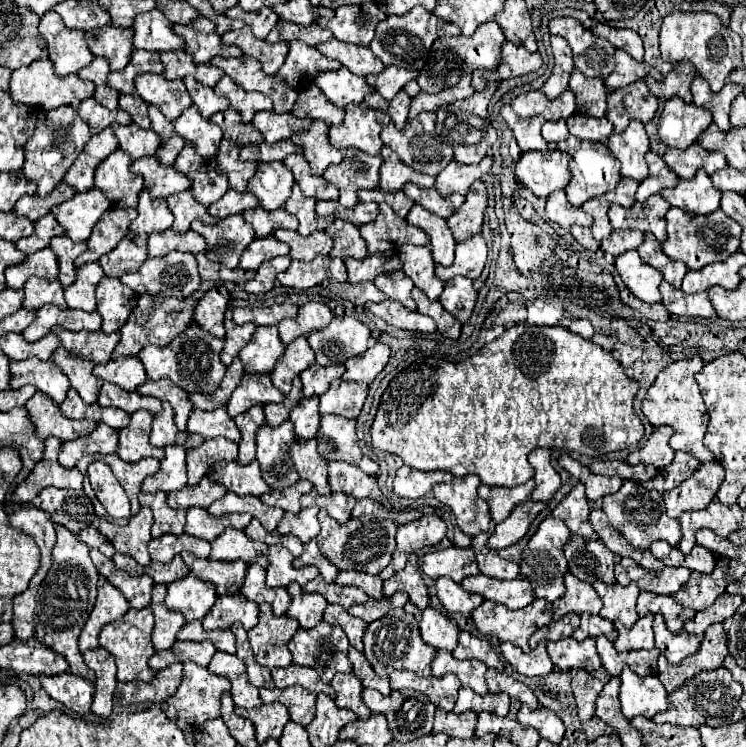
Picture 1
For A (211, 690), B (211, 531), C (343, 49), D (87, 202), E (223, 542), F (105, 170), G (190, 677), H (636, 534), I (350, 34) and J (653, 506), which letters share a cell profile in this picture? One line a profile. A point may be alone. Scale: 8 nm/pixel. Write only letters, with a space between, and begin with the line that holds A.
A G
B
C
D
E
F
H J
I

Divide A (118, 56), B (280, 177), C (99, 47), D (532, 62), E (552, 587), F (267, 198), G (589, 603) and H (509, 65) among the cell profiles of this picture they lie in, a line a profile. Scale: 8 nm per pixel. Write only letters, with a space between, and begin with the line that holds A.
A C
B F
D H
E
G

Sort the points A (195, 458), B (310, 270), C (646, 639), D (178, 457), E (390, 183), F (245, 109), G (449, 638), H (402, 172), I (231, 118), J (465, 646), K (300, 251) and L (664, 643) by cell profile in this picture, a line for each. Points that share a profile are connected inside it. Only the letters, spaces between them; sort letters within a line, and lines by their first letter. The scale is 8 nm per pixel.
A
B
C
D
E H
F
G
I
J
K
L

